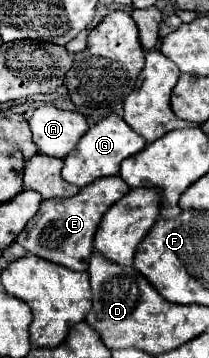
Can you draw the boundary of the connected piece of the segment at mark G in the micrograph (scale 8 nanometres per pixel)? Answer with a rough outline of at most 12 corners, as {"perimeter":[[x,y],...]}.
{"perimeter":[[119,115],[93,125],[65,157],[63,179],[85,187],[119,173],[147,141]]}

